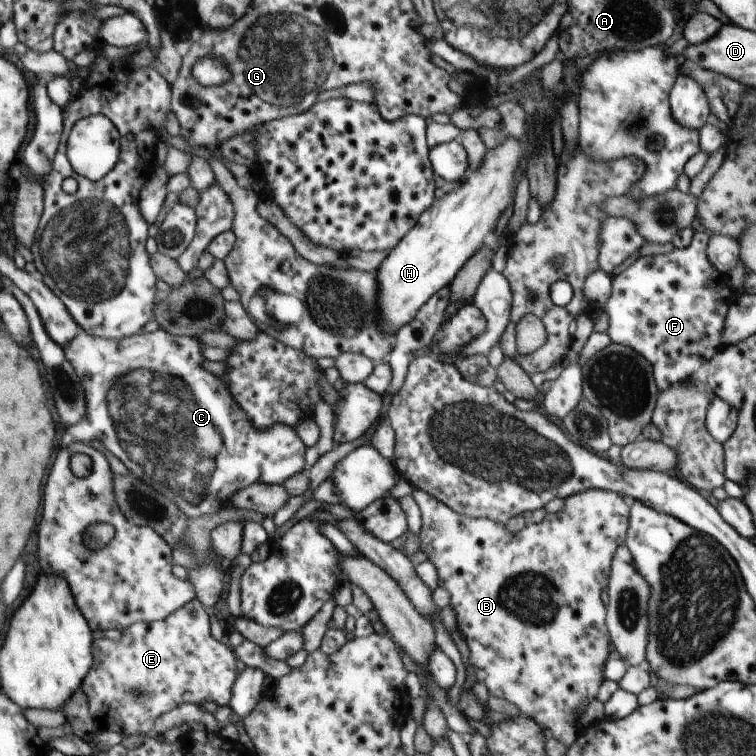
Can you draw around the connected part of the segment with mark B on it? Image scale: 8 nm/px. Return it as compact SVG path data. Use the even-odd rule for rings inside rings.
M418 488L413 489L412 495L421 510L422 527L419 537L421 550L428 555L428 563L425 567L426 572L428 572L427 578L432 582L432 585L443 586L451 594L451 606L455 610L457 628L465 636L469 647L469 660L473 664L477 680L486 684L490 695L506 698L508 702L516 704L524 715L536 721L546 732L550 732L550 736L569 748L574 744L580 730L576 726L578 714L582 714L588 704L596 698L598 689L605 679L603 670L606 659L611 654L609 652L611 636L605 621L607 608L602 603L600 594L609 585L614 553L620 545L625 544L631 506L626 504L622 495L616 494L614 491L590 489L566 497L562 510L556 513L546 513L543 521L539 523L528 522L521 531L511 533L505 525L490 519L476 519L458 514L440 502L440 499L434 498L431 494Z

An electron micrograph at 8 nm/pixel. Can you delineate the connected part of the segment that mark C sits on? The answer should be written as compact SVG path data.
M157 329L151 333L140 333L128 335L127 338L109 339L108 337L94 336L84 331L77 334L75 339L64 347L66 358L72 364L81 385L85 392L86 412L76 426L68 428L64 442L66 447L74 442L94 443L110 450L117 456L129 470L130 473L154 487L162 496L173 502L187 517L199 517L204 514L212 514L219 507L226 508L231 498L242 489L254 483L264 483L267 485L284 485L285 482L295 474L306 469L306 449L307 446L296 434L295 428L284 423L276 423L270 428L261 431L252 424L251 418L244 412L244 409L236 402L232 396L229 384L223 376L218 377L202 367L205 358L202 355L202 348L207 347L196 337L185 337L171 335L164 329Z

